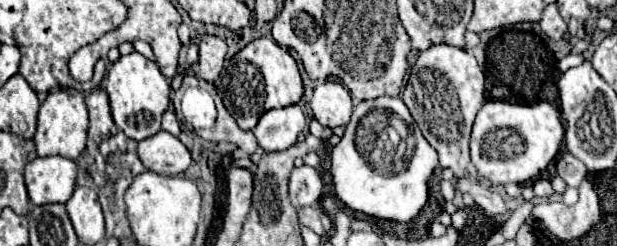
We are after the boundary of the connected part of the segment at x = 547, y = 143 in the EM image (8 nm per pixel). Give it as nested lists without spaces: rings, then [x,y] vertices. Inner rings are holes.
[[[491,99],[479,109],[473,125],[471,163],[477,173],[493,185],[521,185],[535,179],[549,165],[563,143],[563,135],[565,129],[559,111],[551,103],[539,101],[535,105],[511,105]]]

